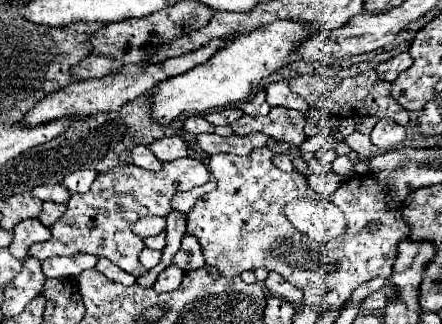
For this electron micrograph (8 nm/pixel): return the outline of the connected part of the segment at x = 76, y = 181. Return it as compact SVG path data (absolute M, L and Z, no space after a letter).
M75 170L75 172L71 172L71 174L63 180L63 186L69 188L69 192L73 192L73 194L75 194L75 192L83 194L83 192L89 192L91 184L95 182L95 178L97 178L97 174L91 172L91 170Z

